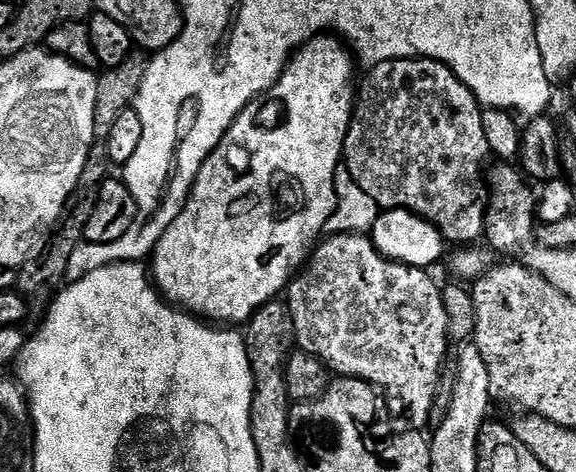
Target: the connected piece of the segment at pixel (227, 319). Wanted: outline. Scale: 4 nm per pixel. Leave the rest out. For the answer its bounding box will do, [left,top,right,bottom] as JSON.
[151,34,355,326]

